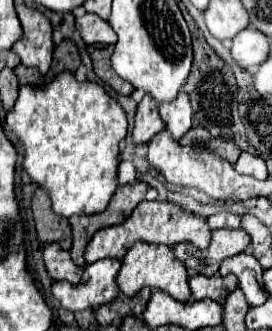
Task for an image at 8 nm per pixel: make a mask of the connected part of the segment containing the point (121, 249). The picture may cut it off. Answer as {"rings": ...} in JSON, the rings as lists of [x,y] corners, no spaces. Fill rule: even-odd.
{"rings":[[[142,201],[134,213],[120,225],[112,225],[108,229],[100,229],[92,241],[86,247],[86,263],[94,263],[98,259],[106,259],[106,257],[124,257],[130,249],[130,245],[134,245],[136,241],[148,241],[148,243],[156,243],[156,245],[176,245],[182,241],[190,241],[194,243],[198,249],[206,249],[210,243],[212,231],[206,225],[204,217],[198,217],[190,211],[184,211],[180,205],[170,203],[170,201]]]}

